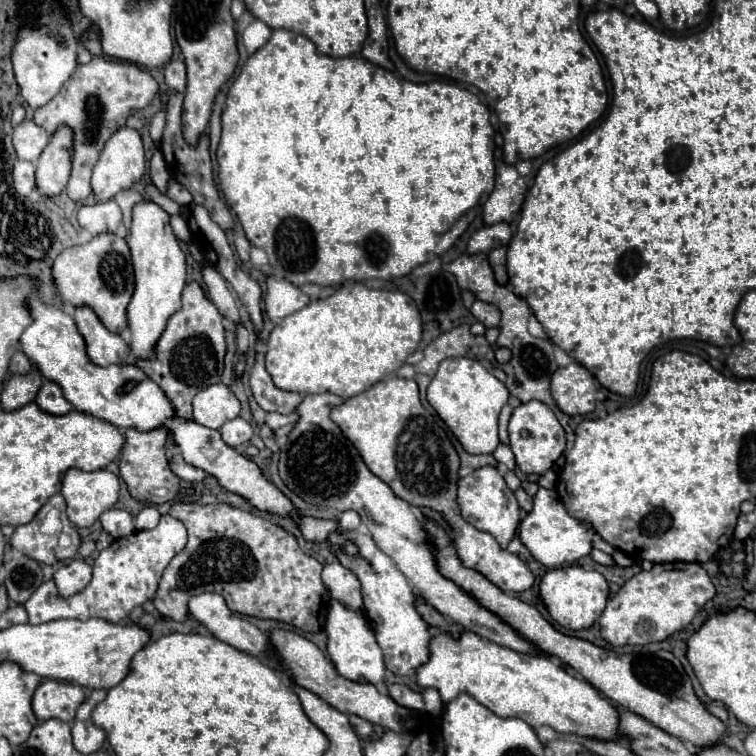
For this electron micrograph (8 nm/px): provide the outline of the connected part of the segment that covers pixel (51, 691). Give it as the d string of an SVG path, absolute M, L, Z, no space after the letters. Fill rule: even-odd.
M44 679L34 691L32 711L38 717L38 721L56 717L70 723L82 701L84 701L84 691L80 685Z

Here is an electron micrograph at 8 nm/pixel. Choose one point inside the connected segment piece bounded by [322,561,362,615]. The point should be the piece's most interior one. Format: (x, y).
(342, 584)

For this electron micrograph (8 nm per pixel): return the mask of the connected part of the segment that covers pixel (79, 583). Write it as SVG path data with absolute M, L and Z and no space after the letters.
M70 561L68 565L62 565L54 573L54 583L62 597L70 597L74 593L80 593L92 579L92 567L86 561Z

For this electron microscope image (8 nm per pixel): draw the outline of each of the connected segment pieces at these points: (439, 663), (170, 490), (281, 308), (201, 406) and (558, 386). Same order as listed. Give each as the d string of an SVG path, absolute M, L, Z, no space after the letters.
M466 629L456 639L446 631L434 635L428 649L430 659L416 669L416 683L422 689L436 689L444 703L454 701L458 693L468 693L498 717L518 717L534 729L550 725L562 735L618 739L618 709L552 659L500 647Z
M134 427L126 429L126 441L124 441L124 447L120 453L120 475L126 481L130 495L138 501L158 505L158 503L166 503L178 495L192 493L190 489L180 487L180 479L168 467L168 459L164 453L166 437L168 437L166 427L158 427L152 431L138 431Z
M268 277L268 291L266 291L264 305L266 305L266 315L270 317L270 321L276 323L284 319L286 315L306 307L308 303L310 299L300 287L292 285L286 279Z
M216 383L208 389L200 391L194 401L194 421L208 427L208 429L220 429L226 421L236 419L240 413L240 401L230 391L230 387Z
M570 363L552 375L552 397L562 413L586 415L596 407L596 379L580 363Z

